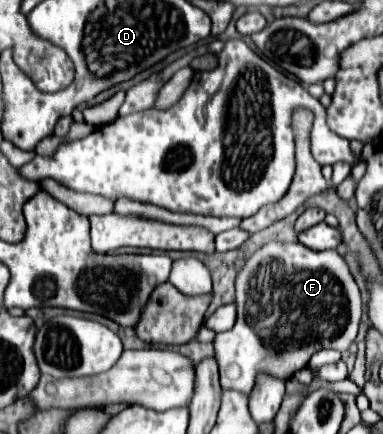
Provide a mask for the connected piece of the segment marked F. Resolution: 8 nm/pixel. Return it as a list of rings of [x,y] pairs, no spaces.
[[[272,242],[254,252],[254,256],[246,262],[236,278],[236,306],[238,320],[232,330],[216,334],[214,350],[220,362],[222,388],[238,390],[242,394],[252,392],[260,372],[286,380],[294,372],[308,366],[310,356],[322,348],[346,352],[356,340],[362,318],[362,294],[344,258],[336,250],[314,252],[300,242]]]

